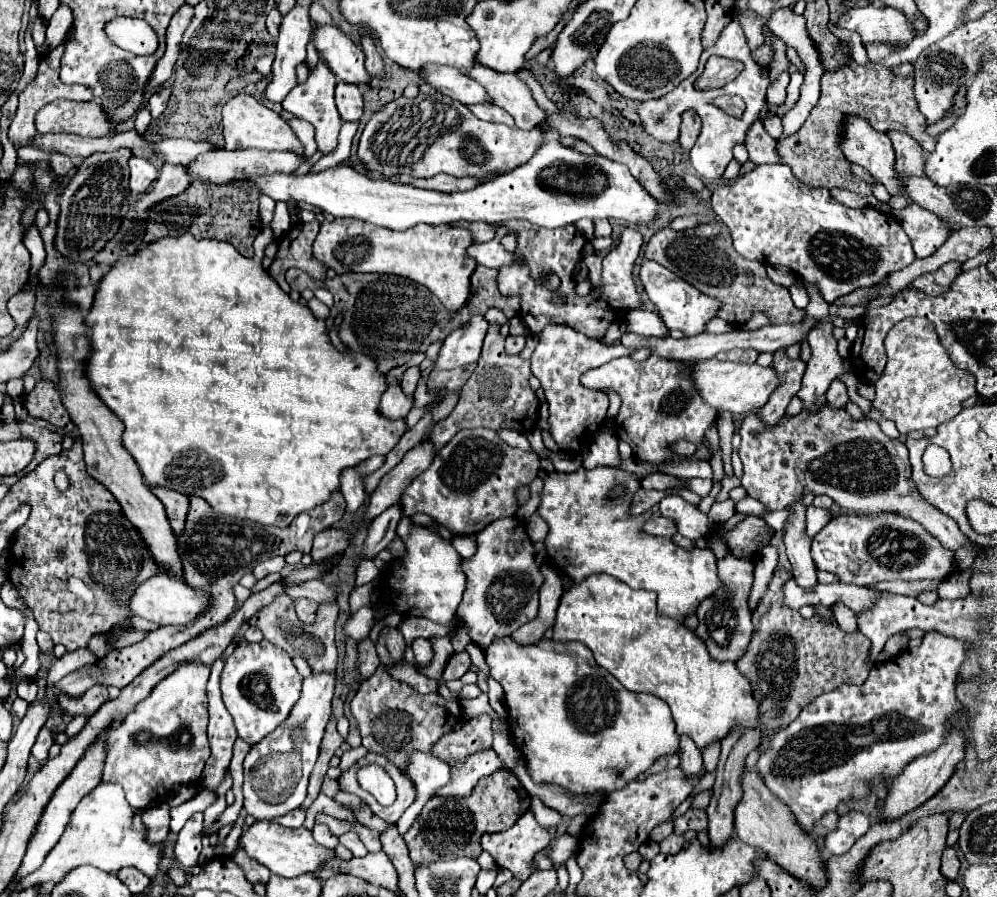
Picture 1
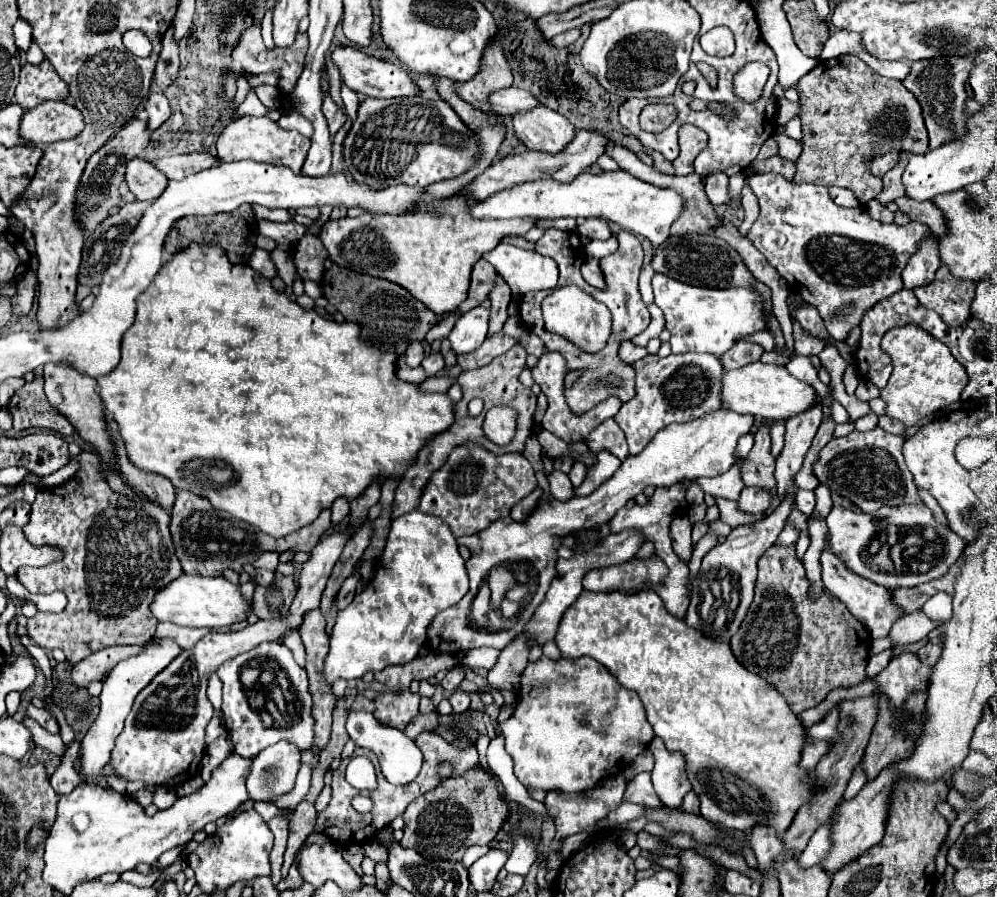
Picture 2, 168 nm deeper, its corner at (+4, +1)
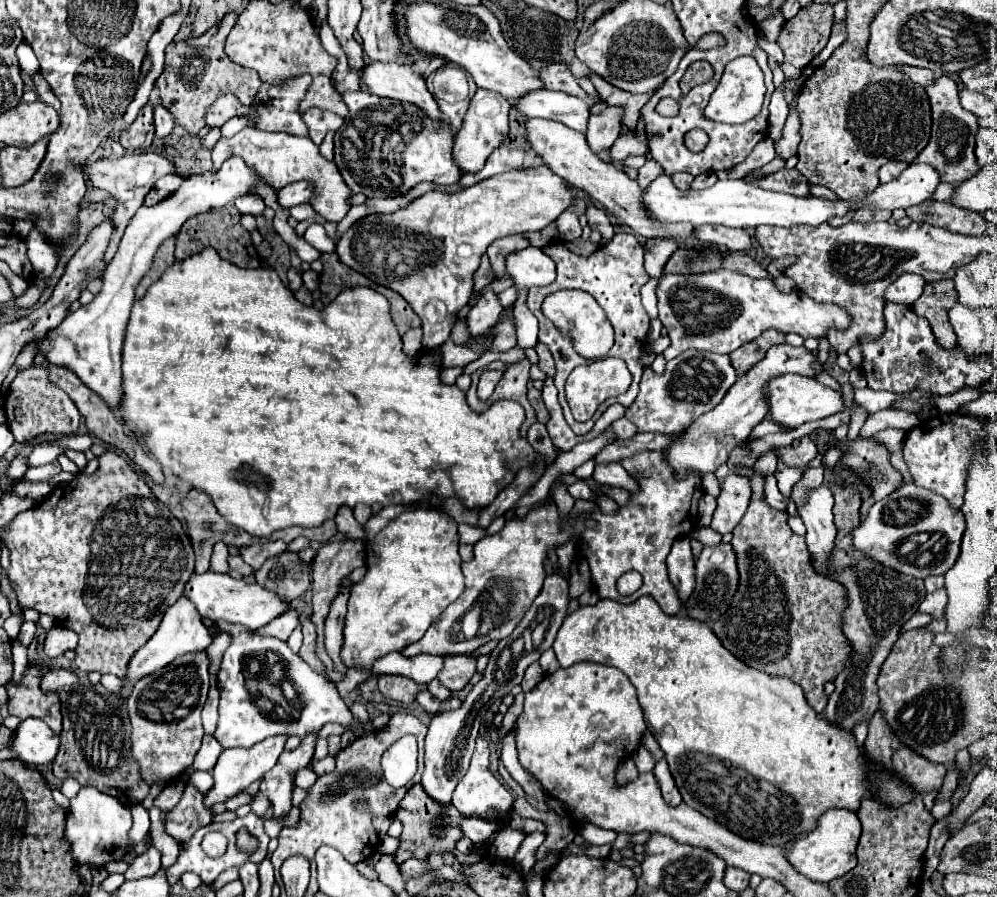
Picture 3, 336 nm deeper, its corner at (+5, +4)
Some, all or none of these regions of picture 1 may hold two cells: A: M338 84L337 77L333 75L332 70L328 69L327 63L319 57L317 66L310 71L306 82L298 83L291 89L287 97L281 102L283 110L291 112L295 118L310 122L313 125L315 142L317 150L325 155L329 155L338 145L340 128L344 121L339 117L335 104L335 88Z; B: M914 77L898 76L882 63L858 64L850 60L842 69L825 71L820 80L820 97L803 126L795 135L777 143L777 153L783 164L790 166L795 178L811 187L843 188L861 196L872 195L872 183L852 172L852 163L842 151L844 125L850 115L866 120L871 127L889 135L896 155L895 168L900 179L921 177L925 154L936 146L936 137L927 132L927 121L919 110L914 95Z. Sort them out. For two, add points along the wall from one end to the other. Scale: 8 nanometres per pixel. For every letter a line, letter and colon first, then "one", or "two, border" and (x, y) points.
A: one
B: two, border (888, 134), (890, 130), (903, 131), (910, 135), (925, 153)

